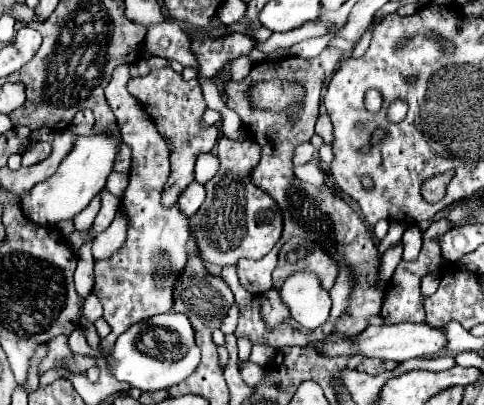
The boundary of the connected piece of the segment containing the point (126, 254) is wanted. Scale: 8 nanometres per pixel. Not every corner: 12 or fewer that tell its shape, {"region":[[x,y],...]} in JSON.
{"region":[[113,71],[107,103],[133,149],[127,239],[95,261],[113,345],[173,309],[189,219],[163,207],[167,143]]}

